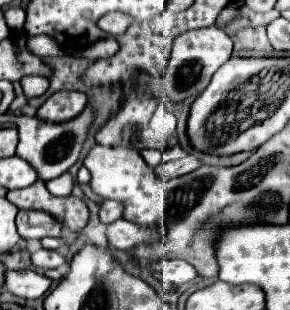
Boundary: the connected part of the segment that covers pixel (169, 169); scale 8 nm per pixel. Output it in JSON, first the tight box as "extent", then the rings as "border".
{"extent":[155,154,199,182],"border":[[[187,154],[187,156],[181,158],[181,160],[173,160],[173,162],[163,162],[163,164],[159,164],[159,166],[155,168],[155,172],[157,172],[157,178],[161,178],[163,182],[167,182],[169,178],[185,176],[185,174],[197,170],[197,168],[199,168],[197,158],[191,156],[191,154]]]}

